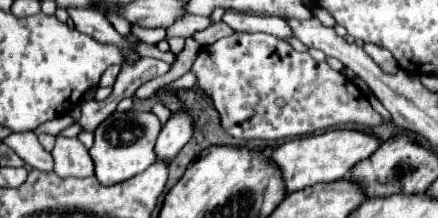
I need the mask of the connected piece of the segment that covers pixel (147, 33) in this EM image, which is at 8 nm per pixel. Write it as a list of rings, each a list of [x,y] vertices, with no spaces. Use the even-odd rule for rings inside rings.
[[[131,24],[131,34],[137,38],[137,40],[143,40],[143,42],[149,42],[149,44],[157,44],[159,40],[165,38],[165,28],[141,28],[141,26],[133,26]]]

